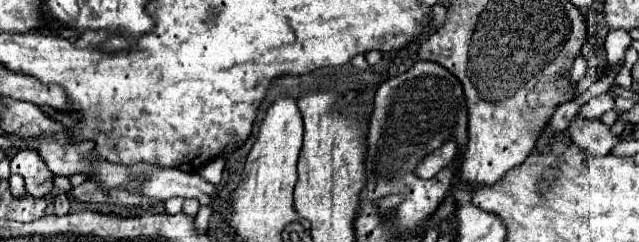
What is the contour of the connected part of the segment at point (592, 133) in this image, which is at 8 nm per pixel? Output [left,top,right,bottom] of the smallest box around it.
[567,115,621,157]

